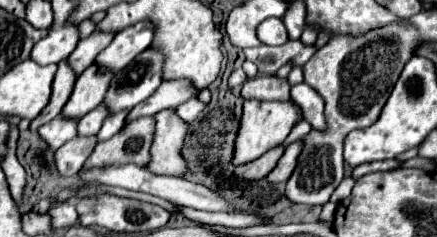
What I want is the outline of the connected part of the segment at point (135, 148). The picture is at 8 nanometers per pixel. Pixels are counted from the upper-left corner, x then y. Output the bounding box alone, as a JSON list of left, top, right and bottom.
[86,116,154,168]

